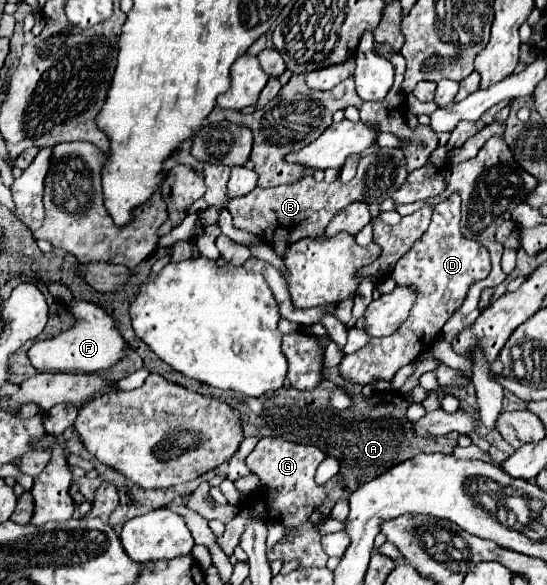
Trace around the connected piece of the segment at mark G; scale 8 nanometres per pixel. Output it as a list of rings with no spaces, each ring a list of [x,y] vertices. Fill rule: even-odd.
[[[262,438],[246,458],[246,464],[250,466],[250,470],[254,474],[258,474],[262,488],[260,488],[258,494],[248,498],[240,506],[238,516],[232,522],[226,524],[226,532],[218,538],[220,548],[230,556],[234,552],[234,548],[240,544],[240,534],[244,532],[246,520],[250,516],[260,516],[260,518],[268,516],[268,518],[278,518],[286,526],[286,532],[290,528],[298,530],[298,534],[292,542],[288,542],[286,536],[284,536],[274,546],[274,550],[268,550],[270,562],[280,558],[284,562],[286,560],[298,560],[300,566],[324,568],[326,562],[328,562],[328,554],[320,548],[320,534],[318,534],[318,530],[314,530],[314,526],[330,516],[330,510],[336,504],[336,500],[348,498],[348,492],[338,484],[336,478],[328,480],[322,486],[316,484],[314,472],[324,458],[326,458],[326,454],[314,444],[296,444],[296,442],[288,442],[288,440],[282,440],[282,438]],[[270,488],[276,488],[274,500],[262,500],[262,490],[270,490]]]

